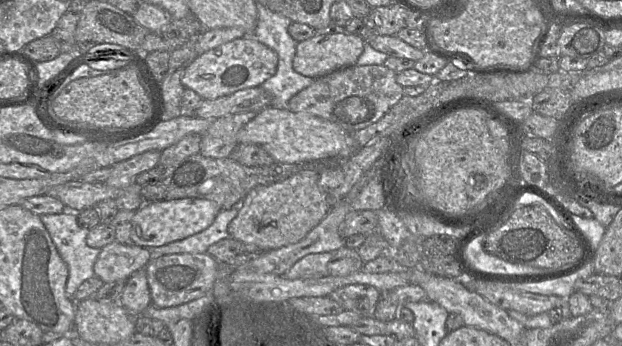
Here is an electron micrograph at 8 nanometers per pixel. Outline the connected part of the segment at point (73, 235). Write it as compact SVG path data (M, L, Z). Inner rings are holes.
M66 210L59 214L40 215L58 253L68 266L66 294L74 297L78 287L94 276L93 266L100 249L88 246L89 229L82 227L75 212Z

